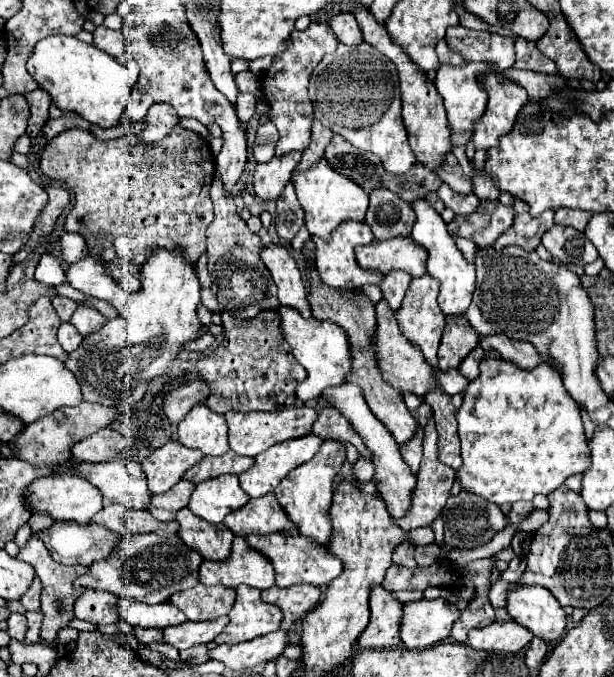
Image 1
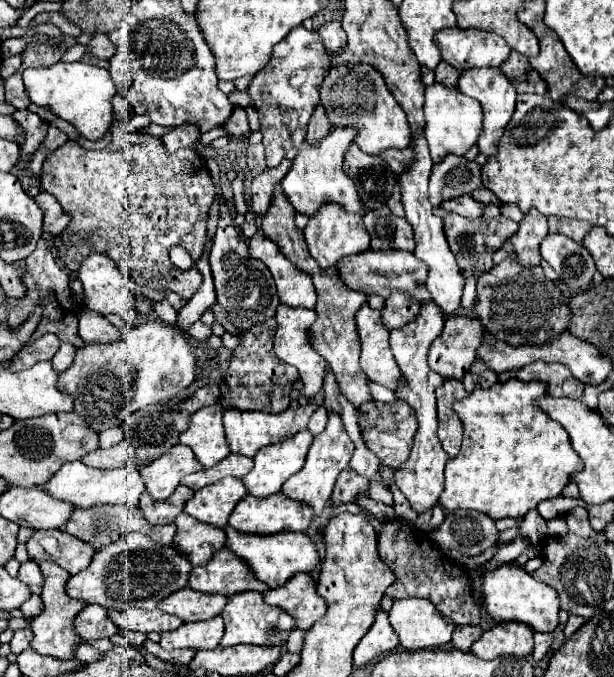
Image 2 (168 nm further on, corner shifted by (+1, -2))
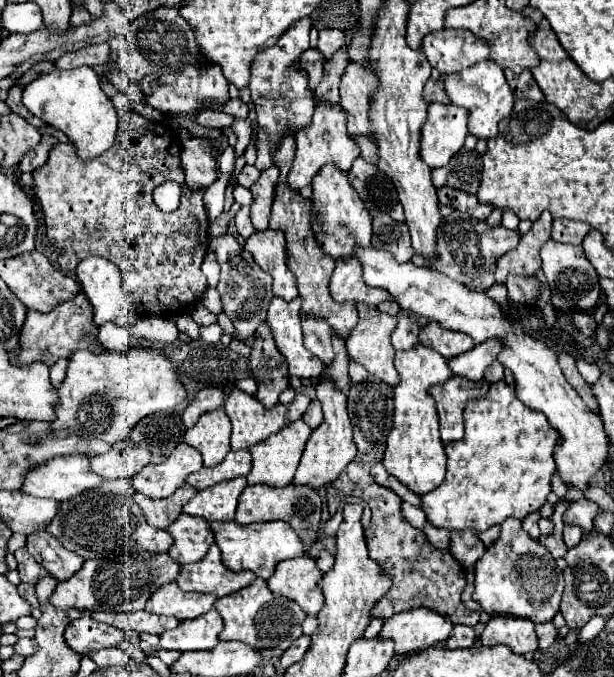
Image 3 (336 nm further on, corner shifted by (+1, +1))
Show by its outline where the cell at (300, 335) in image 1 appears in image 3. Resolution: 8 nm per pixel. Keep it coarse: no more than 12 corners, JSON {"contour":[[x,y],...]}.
{"contour":[[274,297],[266,323],[292,377],[318,379],[324,363],[302,345],[300,297]]}

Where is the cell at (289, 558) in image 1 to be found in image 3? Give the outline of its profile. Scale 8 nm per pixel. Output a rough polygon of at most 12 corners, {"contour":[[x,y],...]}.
{"contour":[[284,521],[212,523],[222,563],[268,579],[304,555]]}

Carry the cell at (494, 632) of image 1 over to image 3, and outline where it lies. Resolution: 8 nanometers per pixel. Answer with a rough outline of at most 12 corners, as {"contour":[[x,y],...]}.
{"contour":[[494,615],[482,645],[508,645],[518,655],[538,649],[534,623]]}

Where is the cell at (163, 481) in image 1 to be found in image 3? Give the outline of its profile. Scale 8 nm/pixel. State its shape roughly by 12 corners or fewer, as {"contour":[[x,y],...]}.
{"contour":[[180,443],[164,463],[144,467],[134,487],[164,499],[202,469],[200,453]]}

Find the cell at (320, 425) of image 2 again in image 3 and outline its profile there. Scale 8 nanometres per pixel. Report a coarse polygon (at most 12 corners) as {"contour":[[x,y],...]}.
{"contour":[[316,399],[302,415],[312,429],[320,425],[322,407]]}

